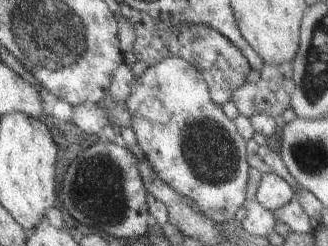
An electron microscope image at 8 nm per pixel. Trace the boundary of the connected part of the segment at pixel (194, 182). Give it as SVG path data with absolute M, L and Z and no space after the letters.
M167 57L159 62L148 66L146 70L138 77L133 77L130 82L130 93L124 100L127 110L130 114L130 127L134 130L137 139L137 144L141 146L146 159L150 162L152 169L155 171L157 177L161 181L166 182L175 192L183 195L185 198L191 198L196 208L202 211L208 219L211 219L217 225L226 223L234 218L235 212L245 204L247 198L245 197L246 186L248 181L249 161L246 153L246 140L239 134L235 123L223 113L222 107L215 104L210 97L208 84L205 82L201 73L190 62L187 62L181 57Z

